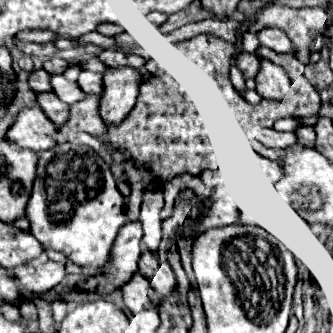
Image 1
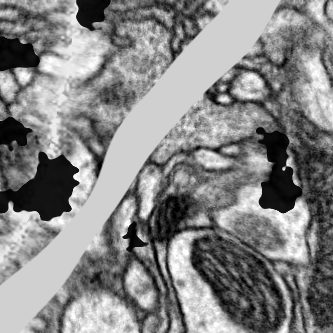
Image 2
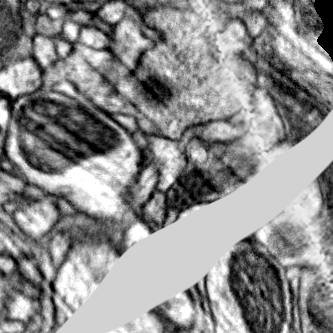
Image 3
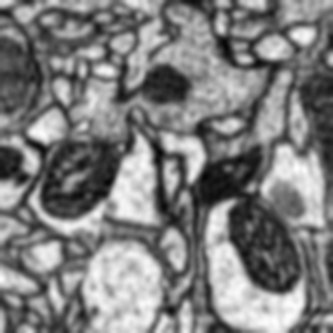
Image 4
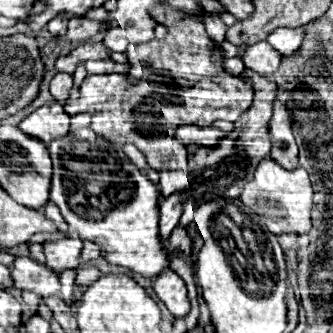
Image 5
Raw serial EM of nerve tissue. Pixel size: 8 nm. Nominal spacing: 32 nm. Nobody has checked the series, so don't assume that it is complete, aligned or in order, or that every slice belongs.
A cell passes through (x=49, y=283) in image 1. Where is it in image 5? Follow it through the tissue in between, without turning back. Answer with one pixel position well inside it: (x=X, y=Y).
(x=62, y=255)

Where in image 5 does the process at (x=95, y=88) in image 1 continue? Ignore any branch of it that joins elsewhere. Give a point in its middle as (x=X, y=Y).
(x=104, y=65)

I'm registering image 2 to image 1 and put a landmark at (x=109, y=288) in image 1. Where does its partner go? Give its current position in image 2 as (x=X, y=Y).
(x=109, y=278)

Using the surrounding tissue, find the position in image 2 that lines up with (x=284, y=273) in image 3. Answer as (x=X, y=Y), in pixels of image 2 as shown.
(x=273, y=267)

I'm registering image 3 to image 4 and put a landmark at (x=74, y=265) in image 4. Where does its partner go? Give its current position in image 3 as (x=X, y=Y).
(x=64, y=223)

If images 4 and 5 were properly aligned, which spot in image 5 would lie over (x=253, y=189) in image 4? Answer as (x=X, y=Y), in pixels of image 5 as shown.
(x=233, y=195)

